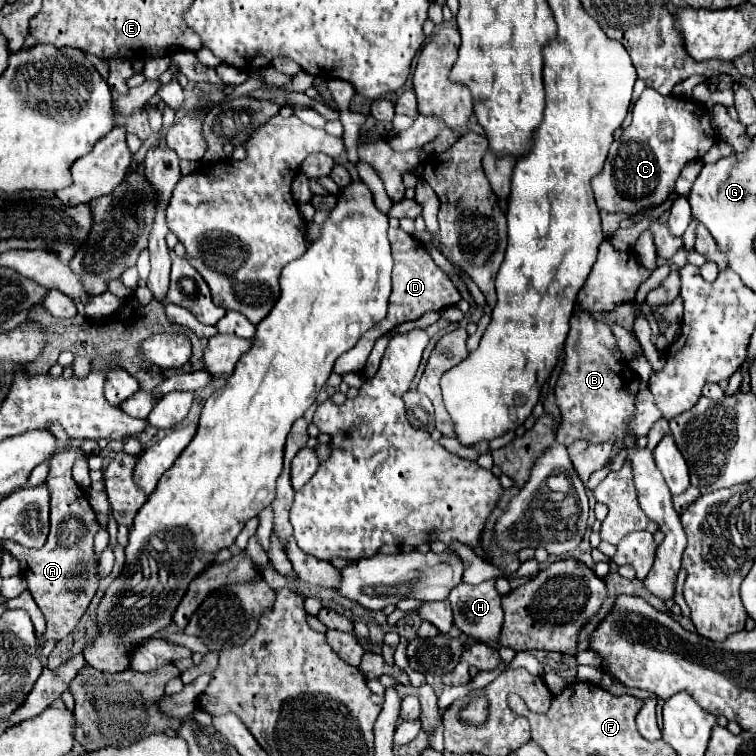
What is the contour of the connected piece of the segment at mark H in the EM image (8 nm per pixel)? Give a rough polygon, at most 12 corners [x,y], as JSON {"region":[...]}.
{"region":[[495,579],[461,581],[451,593],[455,625],[499,649],[515,651],[497,645],[503,609]]}

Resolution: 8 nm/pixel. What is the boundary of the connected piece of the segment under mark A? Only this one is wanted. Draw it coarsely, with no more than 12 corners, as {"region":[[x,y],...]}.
{"region":[[81,447],[51,457],[51,533],[41,549],[5,547],[45,615],[67,637],[97,591]]}

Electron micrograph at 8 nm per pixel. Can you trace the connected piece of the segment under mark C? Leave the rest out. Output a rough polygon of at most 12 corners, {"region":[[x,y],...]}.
{"region":[[645,89],[593,179],[597,207],[639,213],[717,137],[693,101]]}

